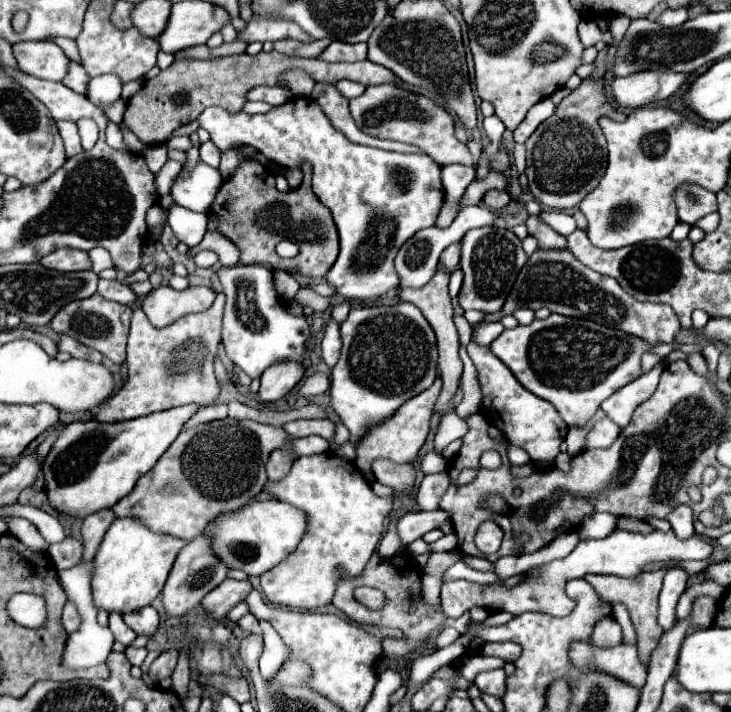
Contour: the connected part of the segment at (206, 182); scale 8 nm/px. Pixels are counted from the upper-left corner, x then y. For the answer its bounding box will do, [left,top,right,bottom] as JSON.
[171,161,221,213]

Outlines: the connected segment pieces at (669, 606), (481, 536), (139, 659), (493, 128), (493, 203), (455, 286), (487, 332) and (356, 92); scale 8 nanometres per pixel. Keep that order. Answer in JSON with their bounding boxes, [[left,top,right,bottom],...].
[[659,569,689,631],[475,520,503,555],[125,647,147,665],[483,115,505,159],[483,189,511,207],[449,268,463,298],[473,321,505,347],[333,79,365,99]]

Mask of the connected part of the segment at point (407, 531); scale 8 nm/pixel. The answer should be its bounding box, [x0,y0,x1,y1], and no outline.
[397,509,449,555]

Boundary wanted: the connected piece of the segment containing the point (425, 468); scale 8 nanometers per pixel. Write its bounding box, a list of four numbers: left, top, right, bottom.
[417,451,447,475]

